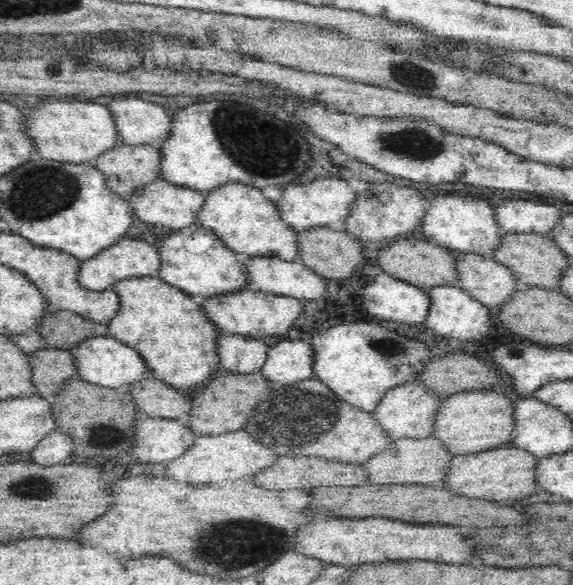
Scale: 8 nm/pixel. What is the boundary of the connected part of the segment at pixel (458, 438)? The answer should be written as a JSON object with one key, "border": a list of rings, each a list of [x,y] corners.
{"border":[[[493,389],[468,390],[441,399],[433,416],[432,437],[440,439],[453,456],[512,445],[511,399]]]}

